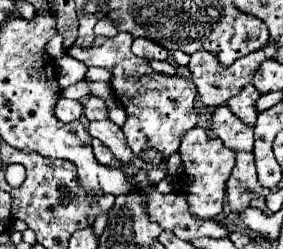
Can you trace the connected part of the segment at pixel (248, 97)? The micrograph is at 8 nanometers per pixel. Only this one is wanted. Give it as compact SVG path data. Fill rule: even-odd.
M247 84L237 96L227 100L227 106L233 110L235 116L239 116L245 124L255 124L257 112L255 112L255 100L259 98L259 92L253 88L253 84Z

